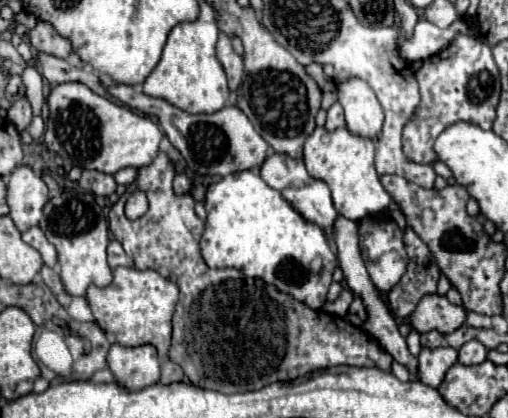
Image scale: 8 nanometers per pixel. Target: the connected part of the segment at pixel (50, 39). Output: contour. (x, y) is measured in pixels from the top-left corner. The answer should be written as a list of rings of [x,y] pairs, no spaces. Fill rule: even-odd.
[[[38,21],[38,25],[28,33],[28,37],[30,37],[30,45],[36,51],[42,51],[42,53],[48,53],[48,55],[54,55],[60,59],[66,59],[72,53],[70,41],[66,37],[58,35],[54,31],[54,27],[46,21]]]

